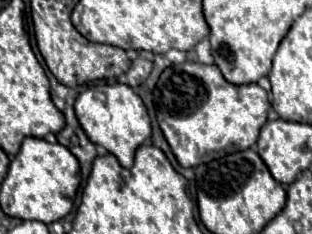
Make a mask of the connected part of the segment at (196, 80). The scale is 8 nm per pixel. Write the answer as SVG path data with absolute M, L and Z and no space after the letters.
M184 62L184 64L172 64L168 66L156 84L154 90L154 104L156 104L156 118L159 127L162 128L174 156L184 168L194 168L202 162L202 156L208 152L218 152L228 146L236 146L238 150L252 148L258 140L260 128L264 126L270 110L268 92L260 88L258 84L230 84L216 64L206 66L200 62Z

